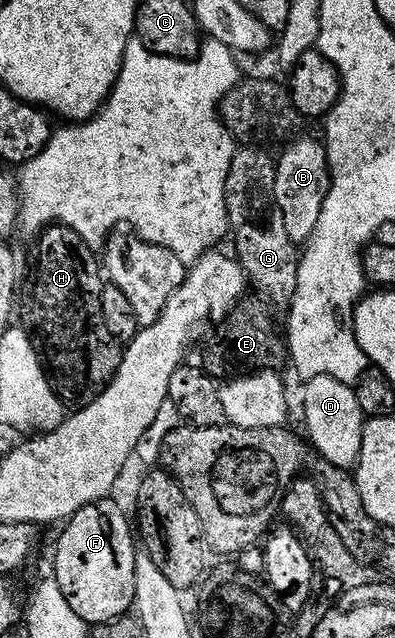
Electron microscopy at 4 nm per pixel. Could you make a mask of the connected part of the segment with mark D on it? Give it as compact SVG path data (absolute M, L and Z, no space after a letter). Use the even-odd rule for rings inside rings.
M325 374L307 379L303 386L304 422L308 425L306 438L312 449L330 464L355 467L362 444L362 428L366 421L366 415L358 408L355 389L349 383L334 380L334 376Z

